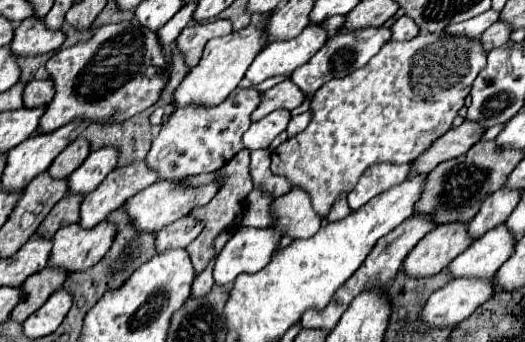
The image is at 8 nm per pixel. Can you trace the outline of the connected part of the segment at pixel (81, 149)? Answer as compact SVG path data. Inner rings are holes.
M76 138L74 142L70 142L50 164L48 174L52 178L68 178L88 156L90 152L90 144L84 138Z

